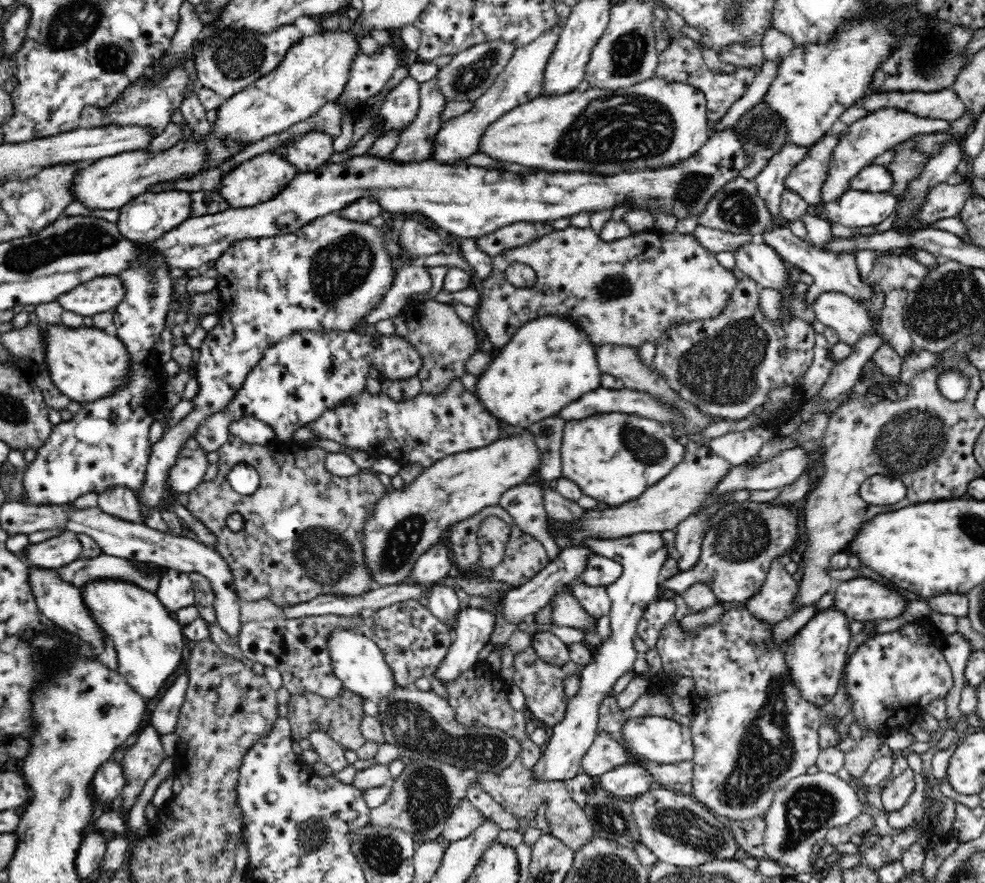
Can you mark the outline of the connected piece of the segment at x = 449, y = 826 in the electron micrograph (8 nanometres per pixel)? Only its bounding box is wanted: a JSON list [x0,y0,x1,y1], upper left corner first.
[443,799,483,842]

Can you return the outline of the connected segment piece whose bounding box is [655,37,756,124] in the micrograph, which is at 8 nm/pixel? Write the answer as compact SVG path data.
M681 37L678 39L674 38L667 48L659 53L655 76L668 82L680 81L701 90L707 103L707 118L711 124L716 124L726 114L726 111L732 104L746 92L746 88L756 78L756 72L750 68L743 67L734 73L716 73L706 66L697 43L690 37Z

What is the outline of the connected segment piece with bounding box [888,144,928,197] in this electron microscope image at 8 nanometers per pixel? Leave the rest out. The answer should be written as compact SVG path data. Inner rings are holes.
M911 144L897 146L896 158L888 166L888 171L894 177L894 184L891 193L896 197L900 192L908 188L910 180L915 180L920 176L921 171L926 167L928 160L919 156L918 151L911 148Z

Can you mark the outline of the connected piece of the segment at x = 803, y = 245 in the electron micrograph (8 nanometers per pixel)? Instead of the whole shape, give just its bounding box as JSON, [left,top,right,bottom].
[758,227,872,304]

